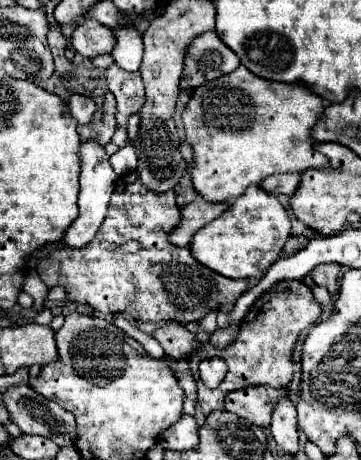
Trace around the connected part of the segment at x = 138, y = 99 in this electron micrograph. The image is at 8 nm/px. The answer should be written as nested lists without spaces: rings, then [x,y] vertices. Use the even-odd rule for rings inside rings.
[[[116,64],[110,66],[104,72],[106,80],[108,80],[108,88],[110,92],[116,96],[118,100],[118,126],[116,132],[112,136],[112,142],[116,142],[118,146],[126,144],[126,124],[128,124],[128,116],[140,112],[142,104],[144,104],[144,86],[142,86],[142,78],[138,72],[126,72],[120,70]]]

